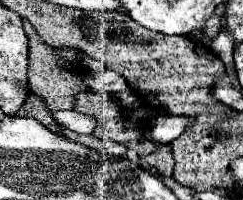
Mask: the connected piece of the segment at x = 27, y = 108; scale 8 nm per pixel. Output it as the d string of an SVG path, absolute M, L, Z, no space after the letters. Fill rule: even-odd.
M30 95L30 99L26 99L26 103L20 107L20 111L16 113L18 117L34 117L38 123L42 123L44 127L50 127L50 131L62 135L58 123L52 119L50 109L46 107L46 103L42 99L38 99L36 95Z

